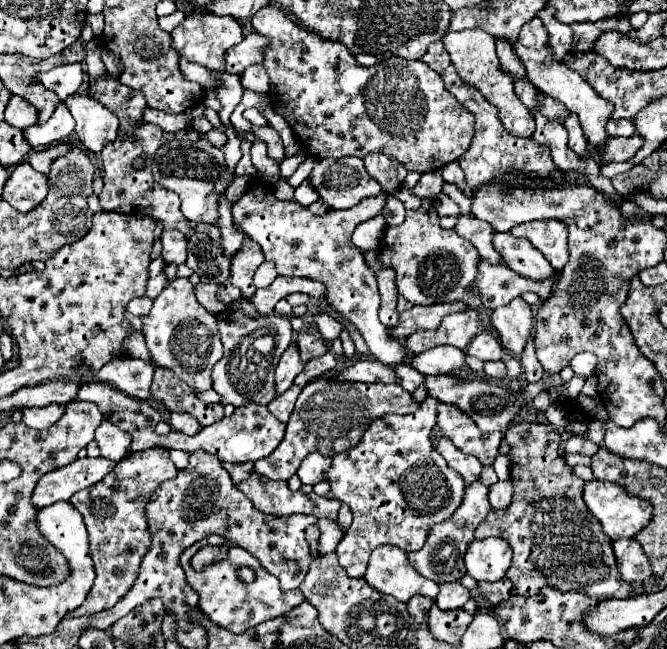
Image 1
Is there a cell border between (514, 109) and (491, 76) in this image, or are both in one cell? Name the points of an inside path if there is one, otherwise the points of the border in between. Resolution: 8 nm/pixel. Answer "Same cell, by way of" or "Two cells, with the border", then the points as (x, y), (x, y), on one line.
Same cell, by way of (501, 98), (502, 84)

